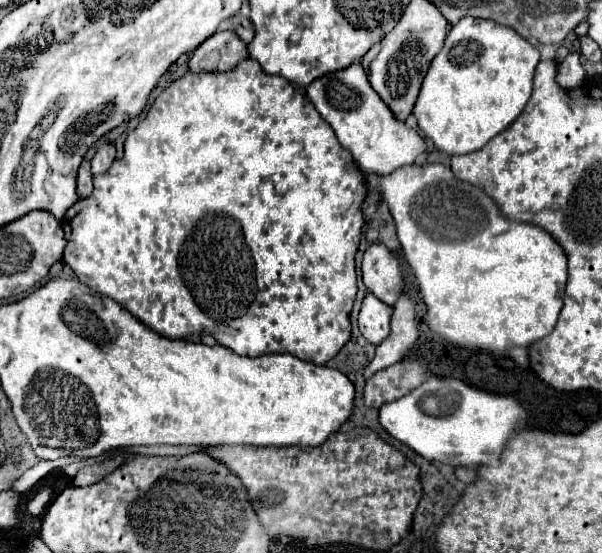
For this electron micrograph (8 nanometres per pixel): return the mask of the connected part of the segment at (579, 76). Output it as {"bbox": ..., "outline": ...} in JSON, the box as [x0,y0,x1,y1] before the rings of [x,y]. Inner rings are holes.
{"bbox":[557,54,585,90],"outline":[[[569,54],[561,64],[559,64],[559,70],[557,70],[557,84],[565,90],[571,90],[571,88],[577,88],[581,86],[585,80],[585,68],[581,66],[579,62],[579,56],[577,54]]]}

